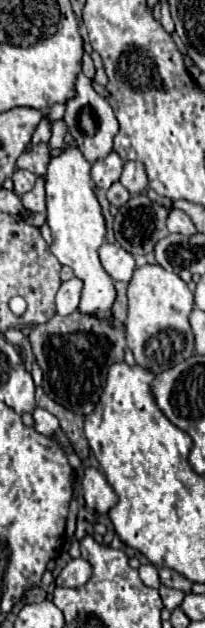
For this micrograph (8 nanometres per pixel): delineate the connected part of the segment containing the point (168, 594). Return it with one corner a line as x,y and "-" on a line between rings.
162,586
158,592
160,592
160,598
162,598
162,602
164,602
164,608
170,610
170,612
172,612
174,608
178,608
178,606
182,604
184,596
186,596
186,592
174,590
174,588
166,588
166,586

